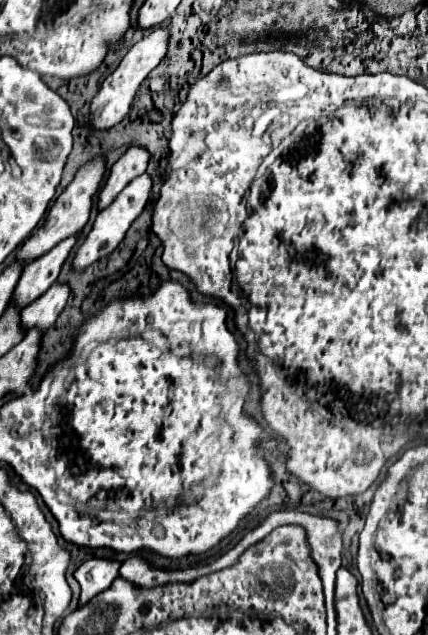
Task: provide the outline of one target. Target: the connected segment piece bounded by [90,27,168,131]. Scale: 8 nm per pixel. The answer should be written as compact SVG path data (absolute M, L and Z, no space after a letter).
M156 27L150 35L146 35L142 41L138 41L126 53L126 57L120 61L120 65L100 85L98 95L92 99L92 105L90 105L90 127L92 129L108 131L108 129L118 125L128 115L132 99L134 99L140 83L162 61L162 57L166 55L166 47L168 47L168 29L166 27Z

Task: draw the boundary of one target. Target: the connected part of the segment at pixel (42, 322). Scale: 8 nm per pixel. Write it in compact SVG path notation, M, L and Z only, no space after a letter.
M54 283L42 297L38 297L38 301L20 311L20 325L24 325L22 329L28 331L36 327L40 333L46 333L56 323L60 311L68 301L68 295L68 285Z

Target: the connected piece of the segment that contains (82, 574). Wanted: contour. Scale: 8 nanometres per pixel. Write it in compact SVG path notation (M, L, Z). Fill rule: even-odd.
M90 559L90 561L82 563L74 573L74 579L82 587L80 607L86 605L100 591L108 589L112 585L112 581L118 577L118 569L120 569L120 563L108 561L108 559Z

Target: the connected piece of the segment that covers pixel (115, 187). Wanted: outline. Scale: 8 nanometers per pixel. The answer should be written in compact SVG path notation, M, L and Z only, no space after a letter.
M128 147L126 153L112 165L108 179L104 181L98 193L98 211L110 205L112 199L138 175L142 175L148 167L150 153L144 147Z

